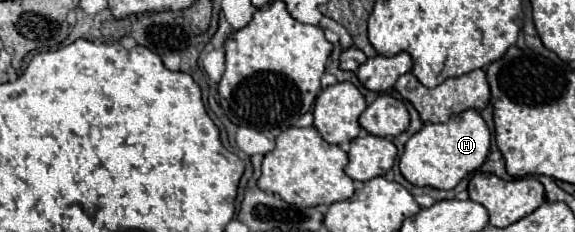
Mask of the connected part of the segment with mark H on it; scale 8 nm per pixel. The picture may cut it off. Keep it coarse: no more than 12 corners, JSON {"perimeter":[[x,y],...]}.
{"perimeter":[[477,110],[425,124],[405,144],[401,174],[455,188],[489,154]]}

